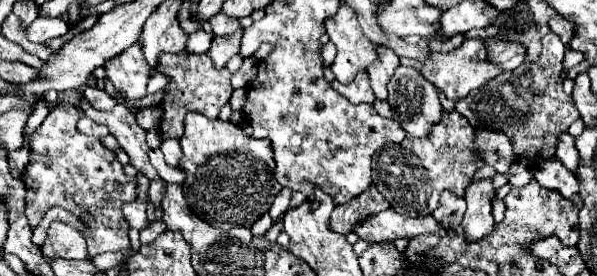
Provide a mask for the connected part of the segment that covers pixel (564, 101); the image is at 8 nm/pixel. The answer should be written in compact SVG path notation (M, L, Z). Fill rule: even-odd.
M555 33L543 37L543 51L535 63L523 63L515 71L501 73L489 85L479 91L471 91L465 99L455 101L455 109L467 117L477 129L505 125L507 137L513 141L517 157L525 157L531 163L541 163L555 157L557 135L567 131L569 125L579 119L579 111L571 95L563 93L563 57L565 45Z

